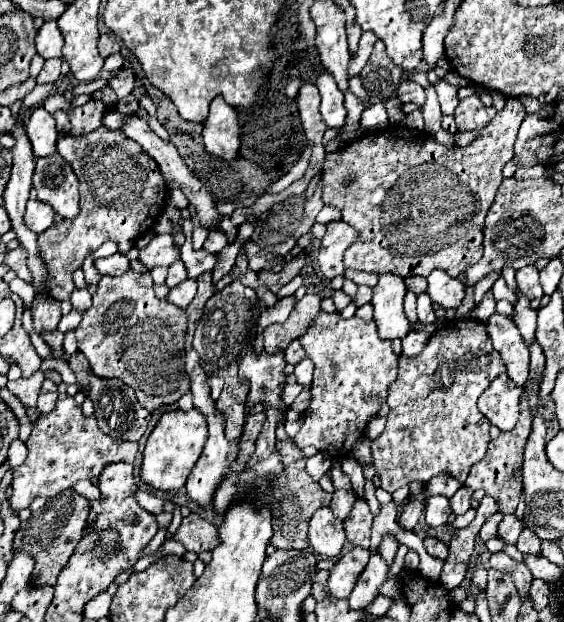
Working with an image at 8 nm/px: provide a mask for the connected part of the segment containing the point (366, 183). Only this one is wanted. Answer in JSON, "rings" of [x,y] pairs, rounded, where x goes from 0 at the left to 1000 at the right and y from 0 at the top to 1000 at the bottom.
{"rings":[[[901,158],[897,161],[897,170],[894,177],[887,177],[876,193],[855,206],[844,219],[844,225],[830,235],[798,235],[798,238],[787,238],[780,235],[766,215],[755,215],[755,212],[738,212],[738,209],[727,209],[720,203],[688,203],[681,206],[681,212],[663,212],[663,215],[649,215],[649,219],[638,219],[631,222],[624,232],[610,232],[599,244],[585,244],[574,257],[574,273],[571,273],[571,322],[578,331],[592,331],[606,341],[606,354],[617,357],[624,367],[631,367],[638,373],[635,386],[624,389],[621,399],[613,399],[610,405],[610,428],[613,431],[624,431],[624,434],[645,434],[645,437],[702,437],[706,444],[720,447],[720,444],[734,444],[734,441],[745,441],[745,444],[759,444],[759,437],[766,437],[766,431],[784,431],[791,434],[801,447],[809,447],[812,441],[819,441],[830,428],[844,424],[855,412],[855,367],[858,367],[858,341],[869,334],[876,315],[879,315],[879,305],[890,293],[890,267],[908,257],[908,244],[911,244],[911,225],[915,225],[915,215],[918,215],[918,206],[929,193],[929,170],[918,158]]]}

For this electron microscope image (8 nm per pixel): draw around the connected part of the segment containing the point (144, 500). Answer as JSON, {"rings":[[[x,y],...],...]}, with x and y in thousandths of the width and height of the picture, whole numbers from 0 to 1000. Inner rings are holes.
{"rings":[[[248,785],[241,788],[238,797],[241,797],[245,810],[248,810],[255,820],[262,820],[262,823],[270,823],[270,826],[284,826],[284,823],[287,823],[287,804],[284,804],[284,801],[277,801],[277,797],[248,788]]]}

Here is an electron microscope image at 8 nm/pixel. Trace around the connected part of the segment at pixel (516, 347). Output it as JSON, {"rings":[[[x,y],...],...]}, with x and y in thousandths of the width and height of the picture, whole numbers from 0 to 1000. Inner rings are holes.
{"rings":[[[876,505],[869,508],[869,514],[862,518],[865,537],[876,550],[879,566],[890,572],[897,592],[901,592],[901,605],[908,608],[908,614],[926,624],[936,614],[940,605],[940,566],[933,550],[926,547],[915,521],[908,518],[904,508],[887,508]]]}

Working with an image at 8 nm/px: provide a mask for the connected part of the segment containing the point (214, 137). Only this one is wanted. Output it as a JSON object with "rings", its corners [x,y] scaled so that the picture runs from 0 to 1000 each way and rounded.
{"rings":[[[383,154],[372,164],[372,183],[362,196],[362,235],[372,248],[390,251],[397,257],[411,257],[422,251],[426,238],[426,206],[418,177],[397,164],[394,154]]]}

